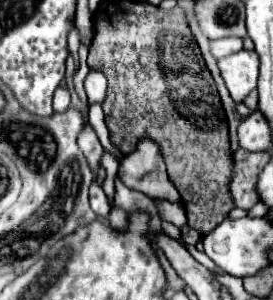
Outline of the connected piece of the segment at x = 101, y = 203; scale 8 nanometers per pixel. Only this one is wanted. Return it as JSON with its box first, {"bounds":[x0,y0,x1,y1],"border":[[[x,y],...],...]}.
{"bounds":[90,183,110,219],"border":[[[92,183],[92,187],[90,187],[90,207],[92,207],[92,211],[94,211],[100,219],[108,217],[108,213],[110,213],[108,197],[106,197],[106,193],[102,191],[102,187],[98,187],[96,183]]]}

